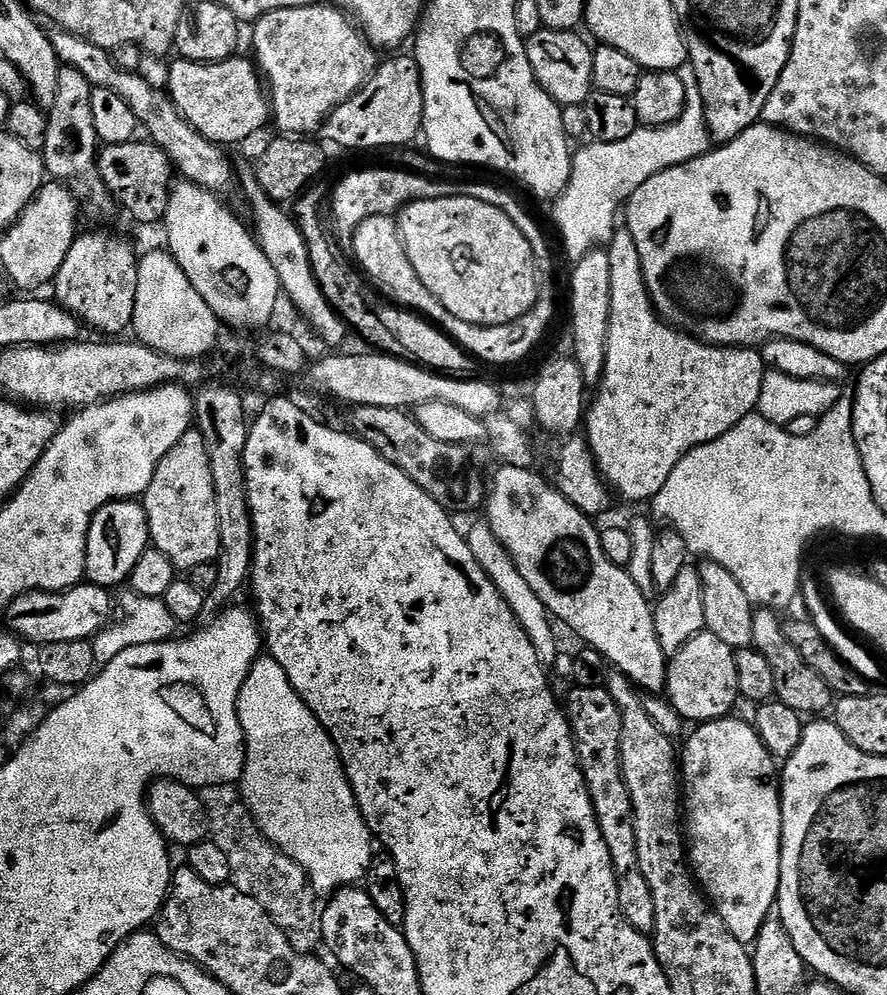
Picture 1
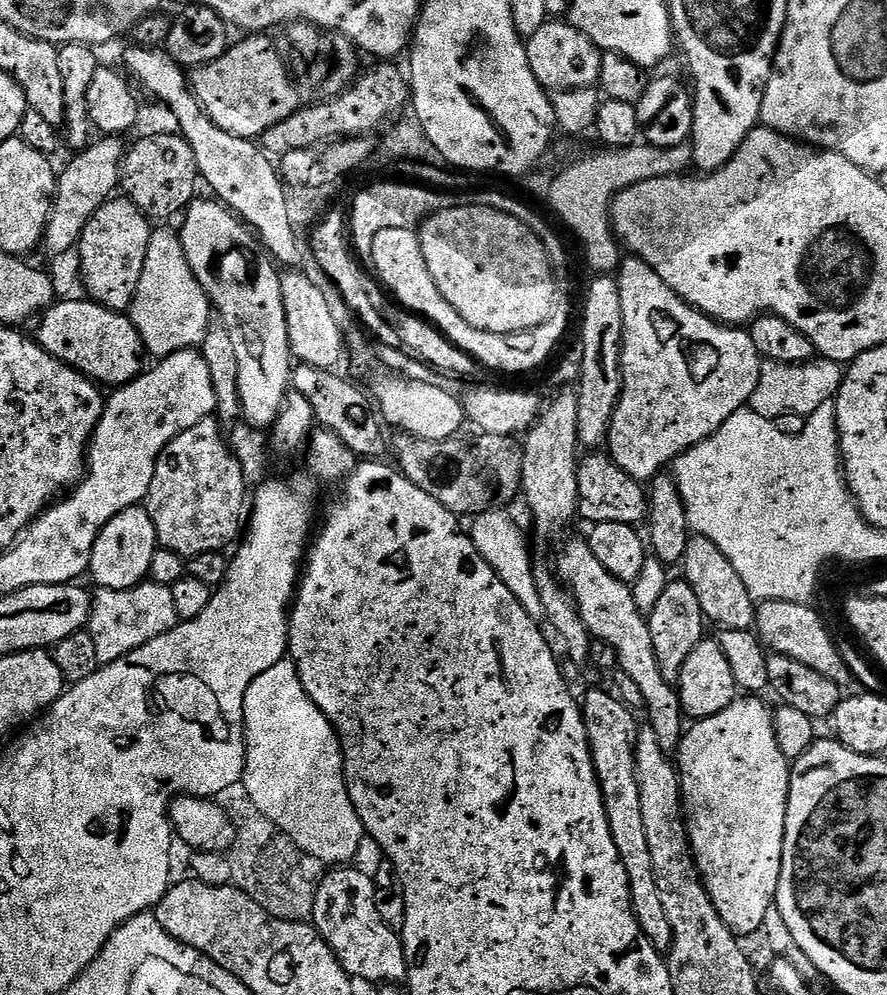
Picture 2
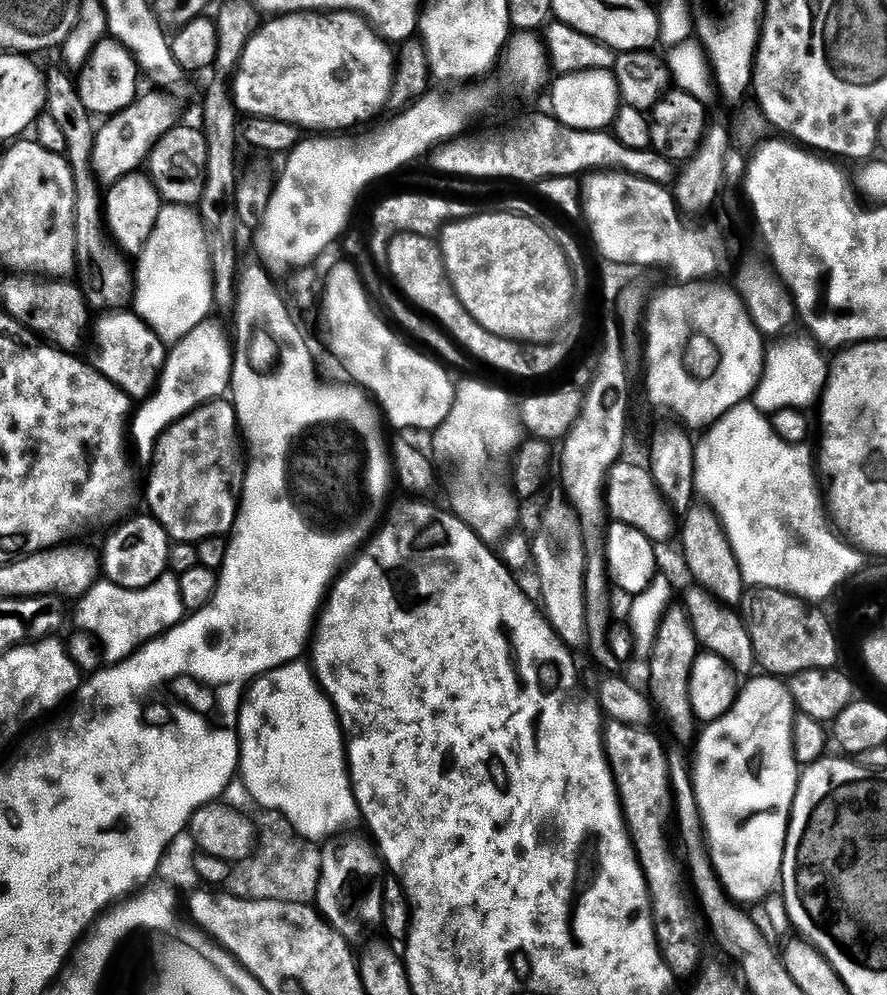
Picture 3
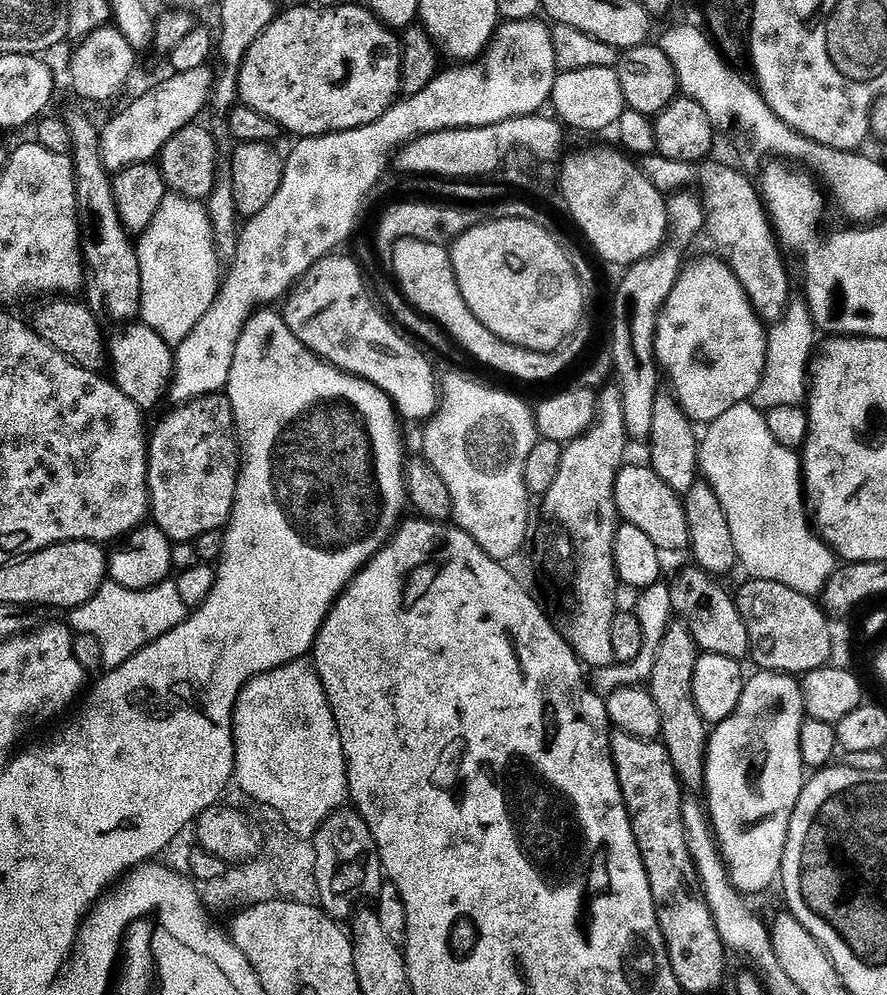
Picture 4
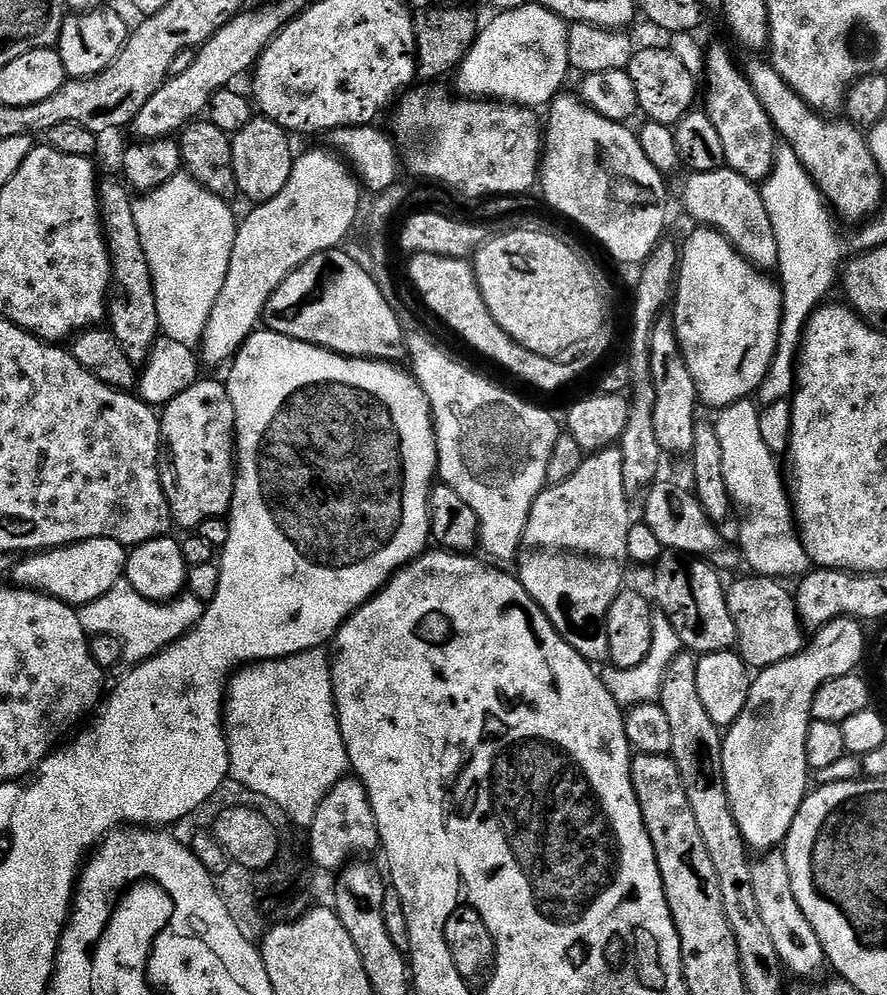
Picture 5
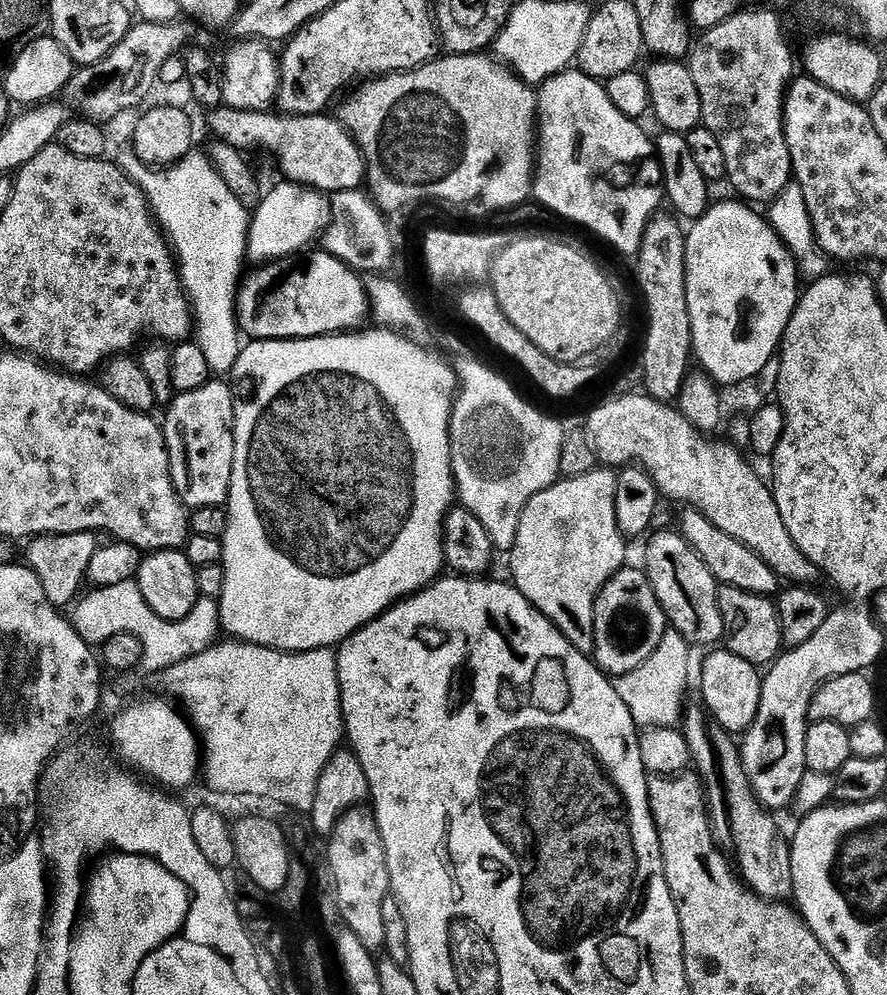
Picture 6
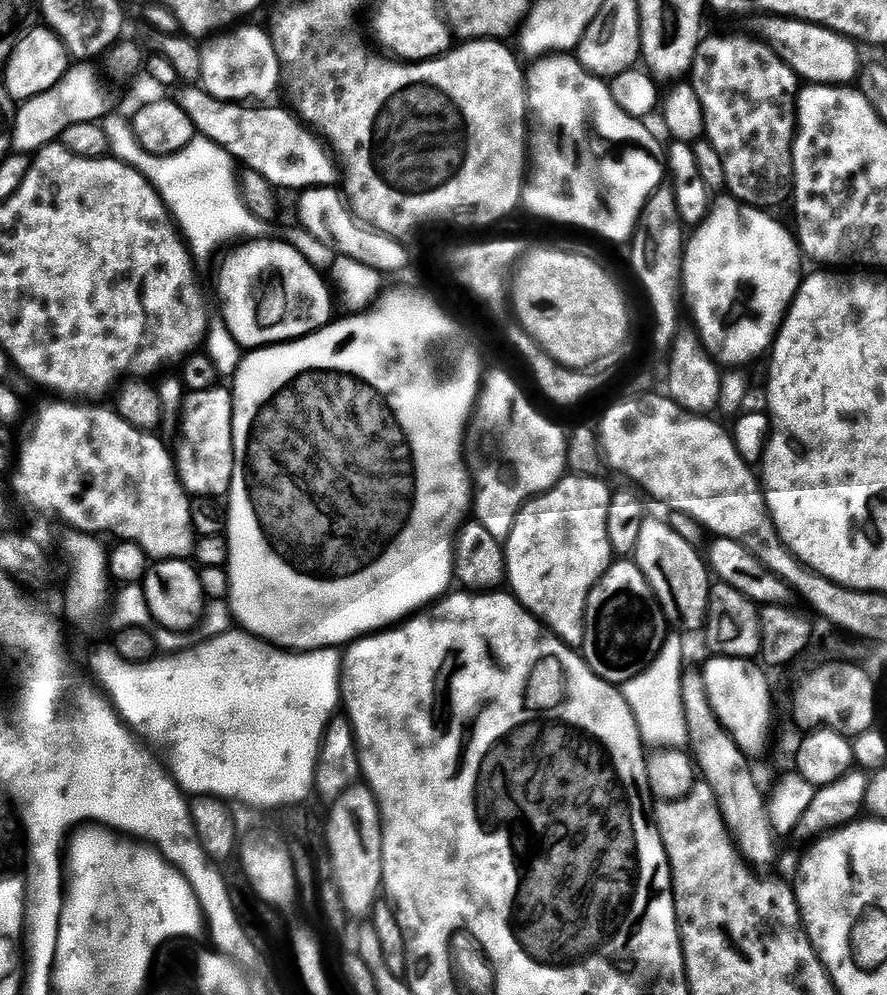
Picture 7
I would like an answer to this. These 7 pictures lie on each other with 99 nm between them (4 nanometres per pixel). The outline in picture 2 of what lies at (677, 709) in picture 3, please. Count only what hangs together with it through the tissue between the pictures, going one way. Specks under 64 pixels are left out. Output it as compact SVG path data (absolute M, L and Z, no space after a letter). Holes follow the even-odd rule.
M683 578L669 579L666 590L654 604L654 610L647 613L650 642L654 642L654 658L658 658L658 670L662 670L662 678L674 686L680 683L680 671L686 666L686 658L694 654L694 650L706 638L706 621L702 614L702 606L694 594L694 586L690 586Z

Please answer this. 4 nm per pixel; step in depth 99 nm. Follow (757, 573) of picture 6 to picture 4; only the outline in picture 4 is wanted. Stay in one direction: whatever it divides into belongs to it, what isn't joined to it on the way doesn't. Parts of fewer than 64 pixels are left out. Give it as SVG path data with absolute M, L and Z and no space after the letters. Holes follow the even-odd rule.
M629 463L620 469L616 479L616 511L625 524L638 526L650 537L650 542L660 548L661 553L680 552L689 547L688 522L681 497L662 478L658 478L651 466L639 468Z

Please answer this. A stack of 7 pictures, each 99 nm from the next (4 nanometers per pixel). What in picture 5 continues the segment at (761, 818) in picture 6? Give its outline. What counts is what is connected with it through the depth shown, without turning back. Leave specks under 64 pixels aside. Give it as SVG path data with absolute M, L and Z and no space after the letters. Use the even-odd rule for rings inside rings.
M772 850L765 860L756 860L752 865L754 878L754 898L758 901L758 910L762 914L762 923L774 941L774 950L778 950L781 965L796 976L816 976L826 968L824 947L814 934L814 926L802 914L798 898L794 898L794 886L790 886L790 866L786 866L783 851Z

